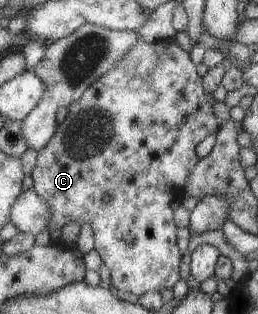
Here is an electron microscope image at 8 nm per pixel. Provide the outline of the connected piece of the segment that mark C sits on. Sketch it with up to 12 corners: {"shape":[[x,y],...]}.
{"shape":[[141,39],[38,152],[47,230],[92,226],[113,289],[180,280],[172,202],[218,118]]}

